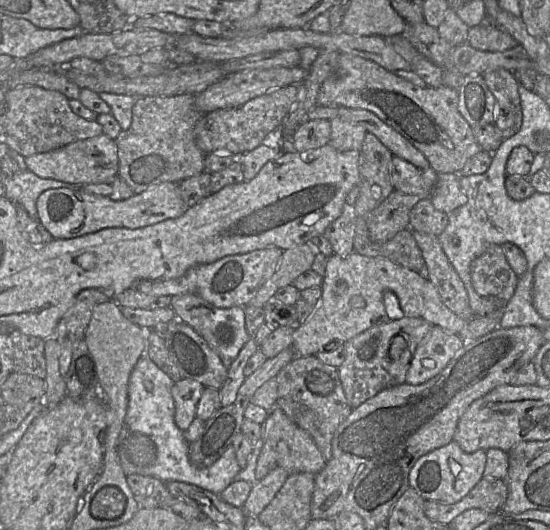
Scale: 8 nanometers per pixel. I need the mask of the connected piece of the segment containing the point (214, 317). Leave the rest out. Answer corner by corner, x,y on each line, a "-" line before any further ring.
196,294
172,296
171,307
176,313
176,319
192,327
220,357
227,369
250,339
245,328
243,307
216,308

